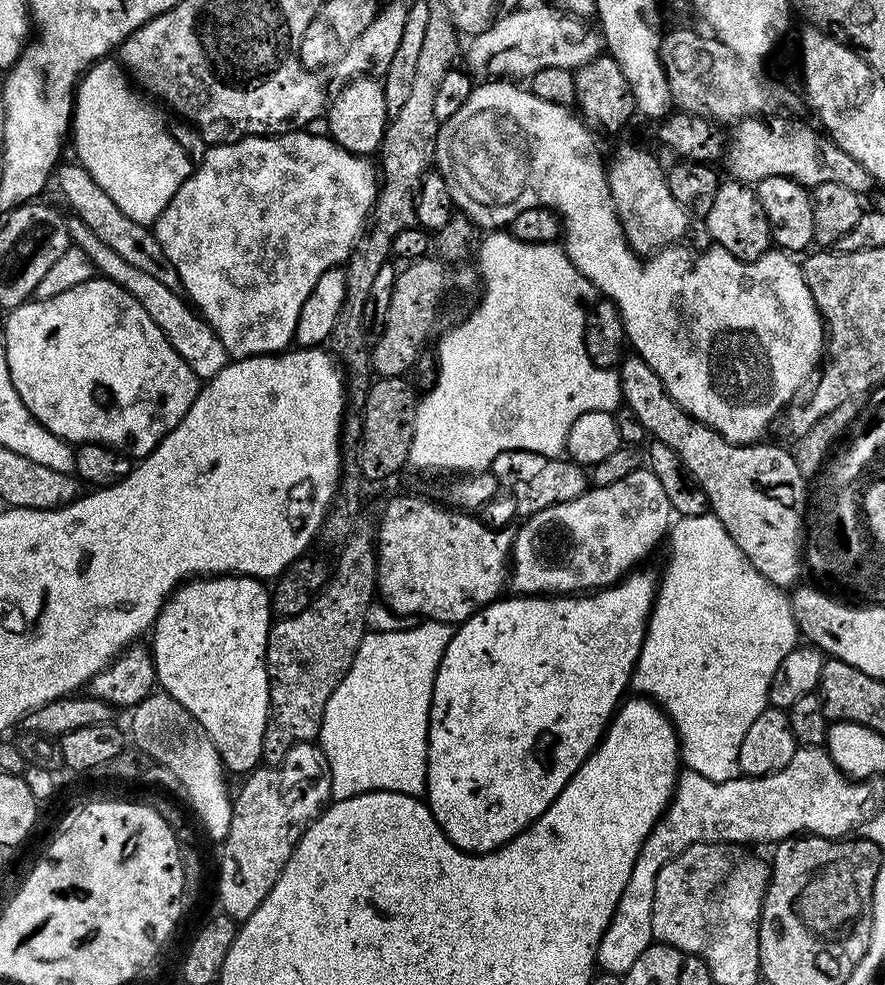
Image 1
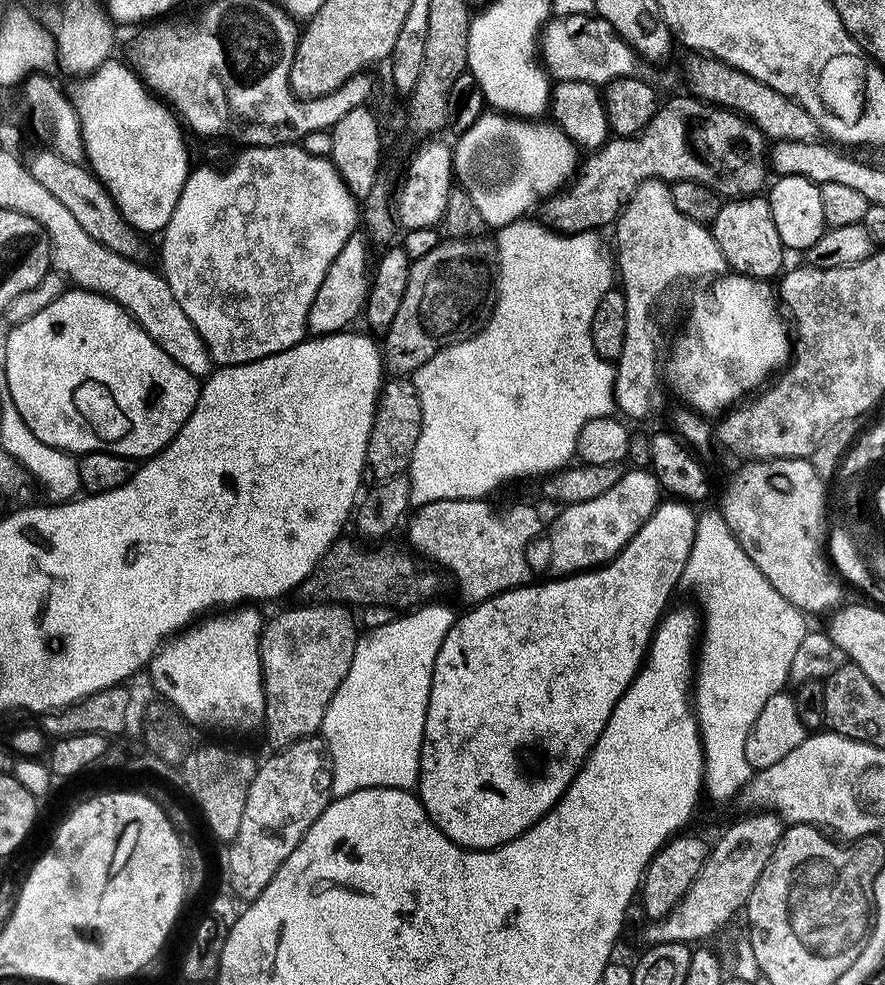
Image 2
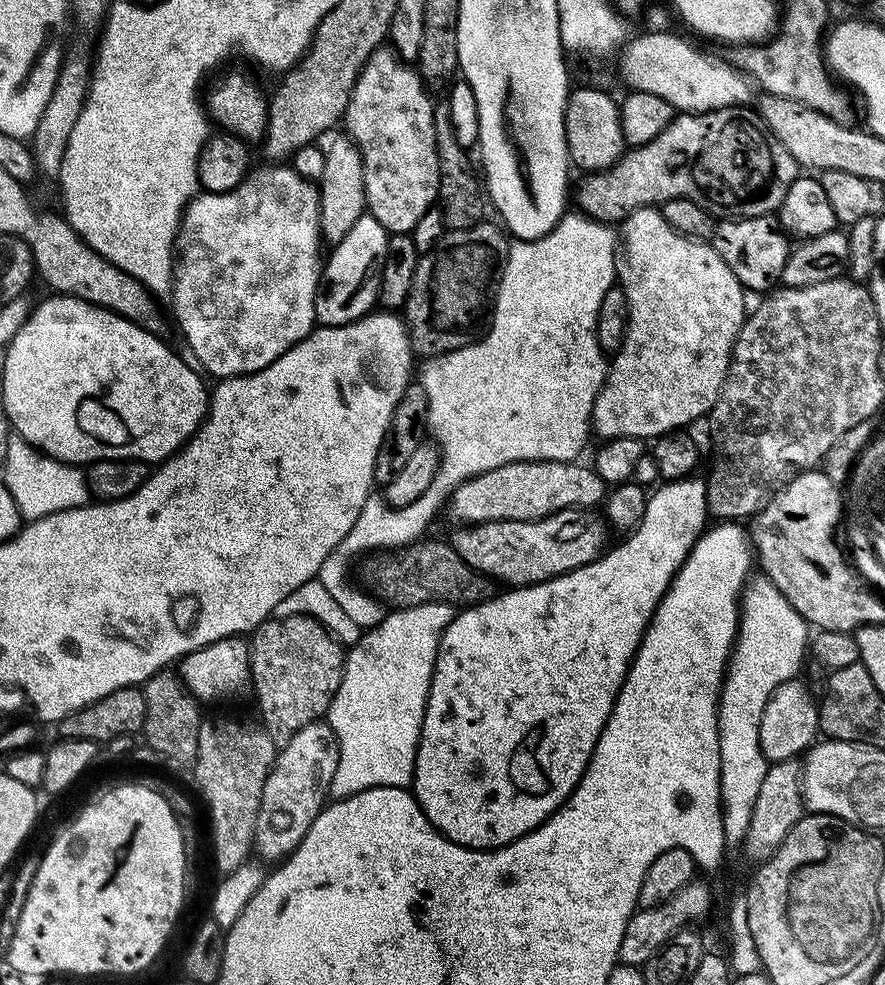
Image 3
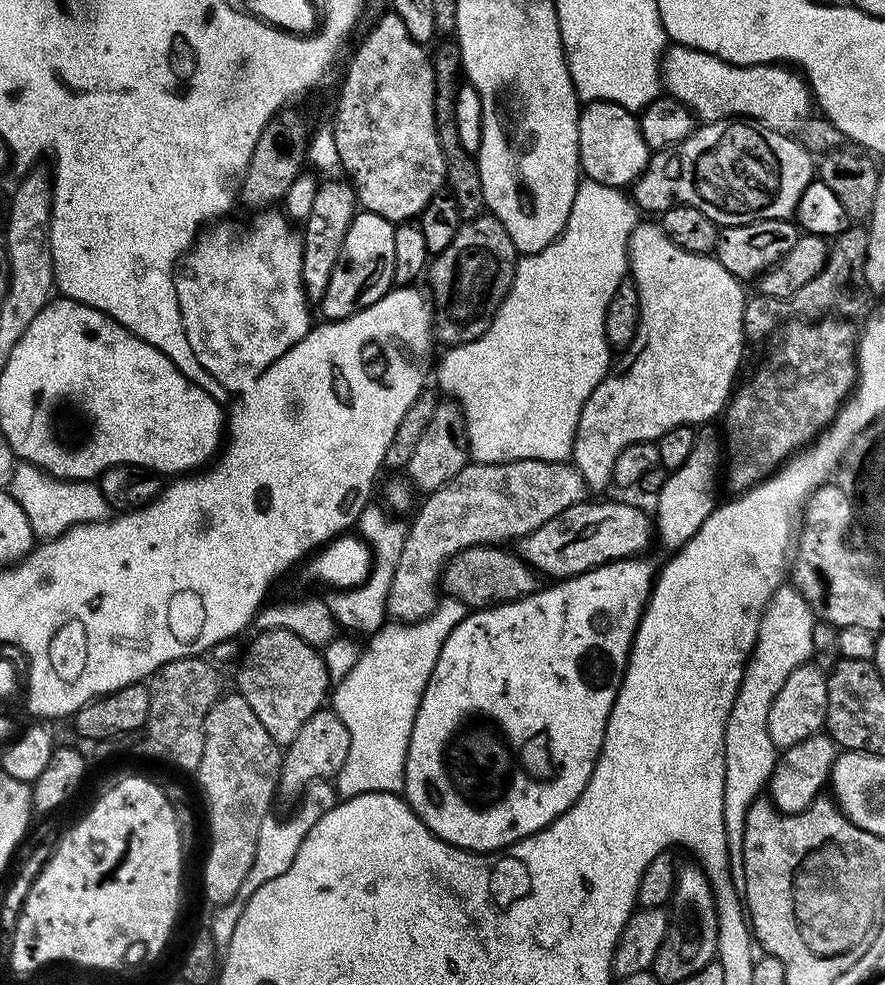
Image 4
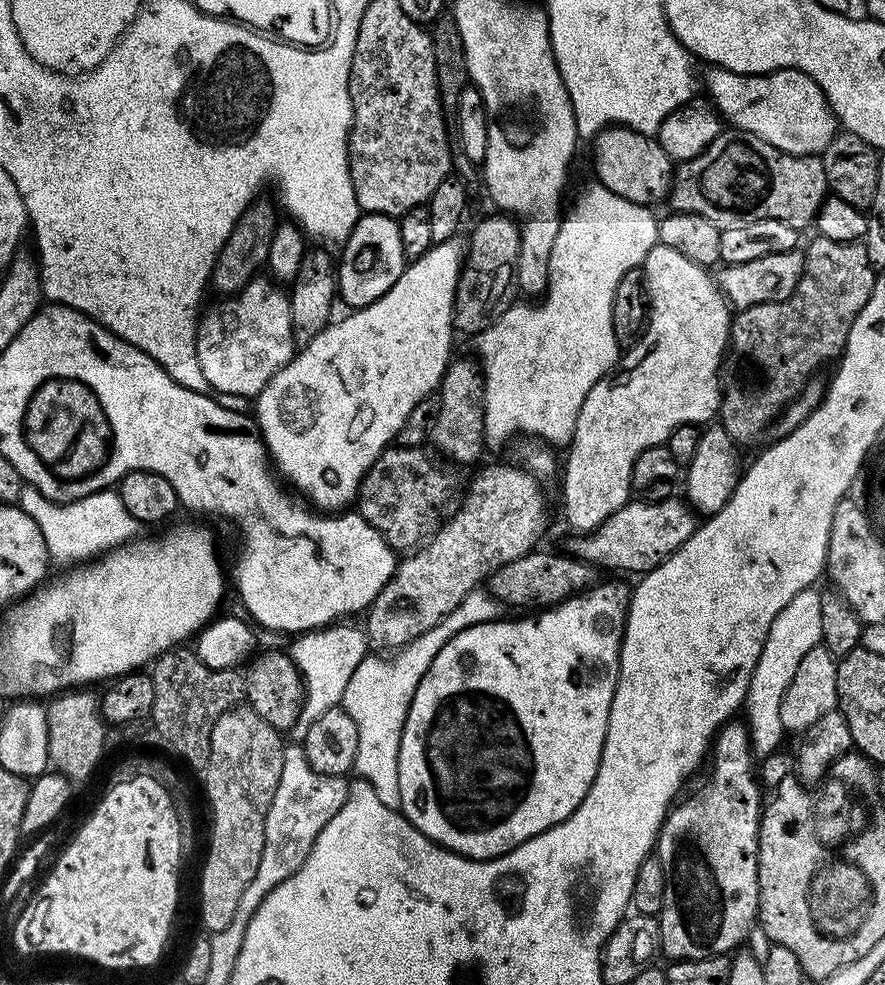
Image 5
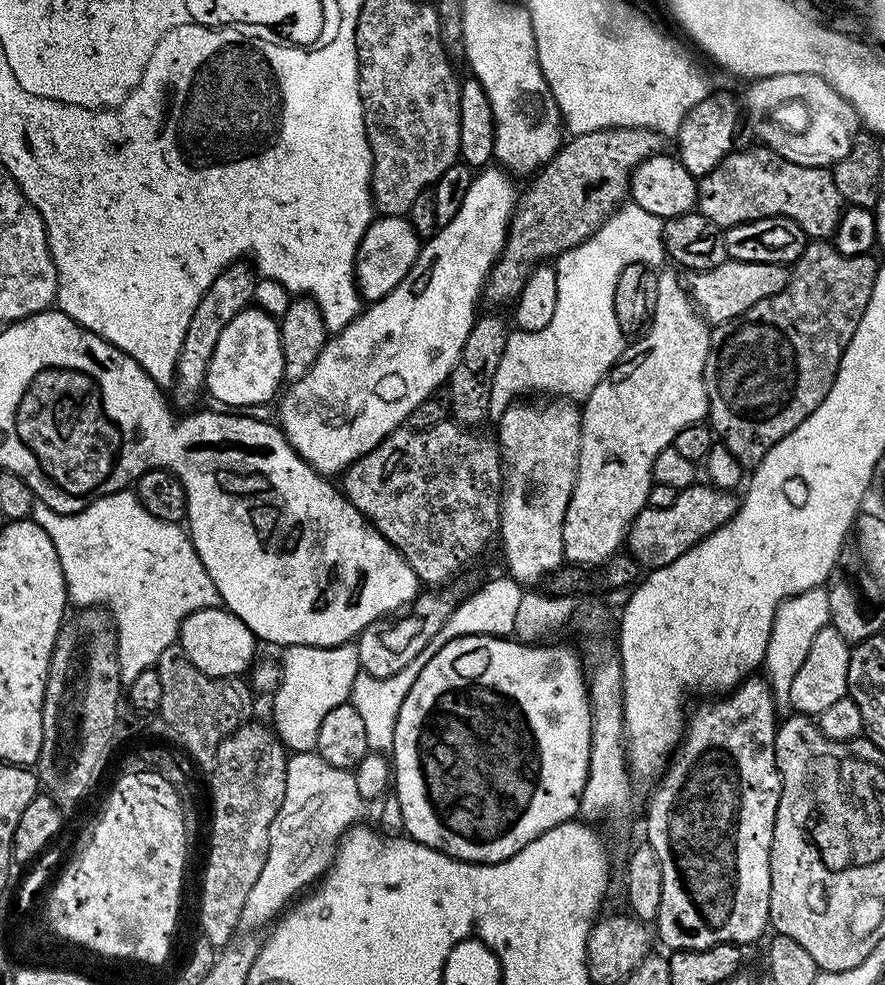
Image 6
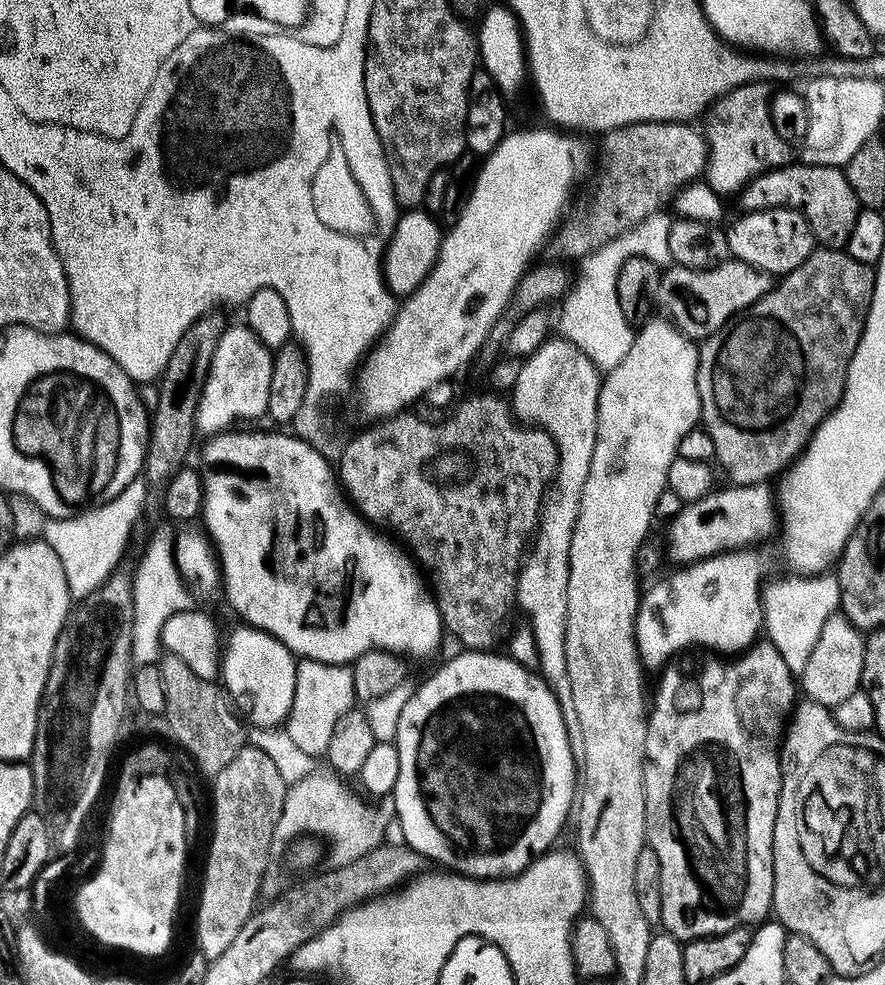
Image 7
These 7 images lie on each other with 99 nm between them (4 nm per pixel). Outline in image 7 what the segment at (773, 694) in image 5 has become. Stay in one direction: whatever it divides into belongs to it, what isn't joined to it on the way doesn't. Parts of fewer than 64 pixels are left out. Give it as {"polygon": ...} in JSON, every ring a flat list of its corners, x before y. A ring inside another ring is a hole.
{"polygon":[[788,574,785,580,776,580,765,587,762,592,764,605,764,627,766,638,782,654,786,666,793,674,806,670,806,658,810,658,818,637,822,635,822,626,830,614,838,611,840,606,840,587,835,575,817,574,801,576]]}

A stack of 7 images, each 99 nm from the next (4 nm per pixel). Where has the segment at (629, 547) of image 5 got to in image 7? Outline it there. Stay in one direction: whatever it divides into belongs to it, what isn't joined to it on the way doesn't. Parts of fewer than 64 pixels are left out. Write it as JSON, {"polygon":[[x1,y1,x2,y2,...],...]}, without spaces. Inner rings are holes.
{"polygon":[[767,483,763,484,737,484,727,486,728,488,717,487,707,492,702,498,690,500,685,503,684,508,674,519,667,521,662,539,662,548,673,560,676,566,687,566,697,564,700,560,709,560,712,556,718,556,726,552,737,550,748,550,759,540,767,538,771,532,775,533,778,528,778,503,773,489]]}

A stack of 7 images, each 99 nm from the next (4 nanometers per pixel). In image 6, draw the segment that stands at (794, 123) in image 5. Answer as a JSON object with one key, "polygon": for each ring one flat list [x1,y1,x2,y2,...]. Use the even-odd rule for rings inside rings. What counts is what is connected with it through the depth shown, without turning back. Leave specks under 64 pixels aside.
{"polygon":[[774,74,753,80,747,86,749,88,742,95,743,111,747,119,749,116,756,123,756,132,764,139,761,141,782,158,798,166,831,169,832,165,850,154,850,146,862,128,860,117,856,115,854,106,834,86,830,86,830,82,814,74],[795,100,804,104,808,111,808,125,801,132,787,132,782,125,764,120,775,108,792,104]]}

